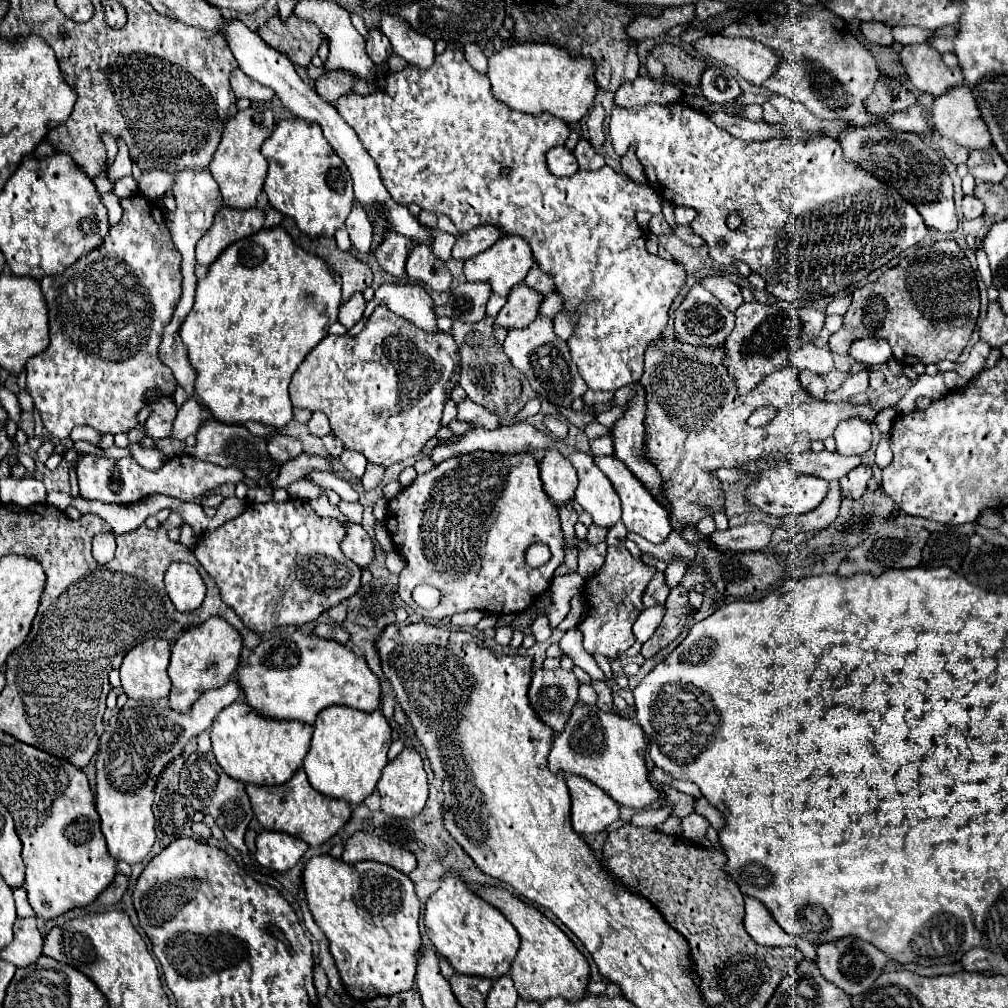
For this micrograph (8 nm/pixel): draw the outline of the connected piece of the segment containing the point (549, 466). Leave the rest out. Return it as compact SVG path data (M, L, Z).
M545 452L543 462L539 464L543 490L551 498L553 504L569 502L575 496L577 488L577 472L569 460L565 460L559 452Z

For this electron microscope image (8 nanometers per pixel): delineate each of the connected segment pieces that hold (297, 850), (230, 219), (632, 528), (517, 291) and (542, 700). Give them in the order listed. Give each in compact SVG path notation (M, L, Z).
M263 830L257 836L255 858L265 868L287 872L299 862L299 858L305 854L307 848L309 846L303 840L297 840L295 836Z
M223 206L221 212L217 212L211 230L197 244L197 264L211 266L227 246L255 234L261 226L263 214L257 208L235 210Z
M599 458L599 470L605 472L605 476L611 480L611 484L615 486L621 504L623 504L623 524L627 526L629 532L637 532L643 538L647 538L653 544L661 544L667 540L667 536L671 534L671 524L669 524L669 512L643 488L643 484L629 472L629 468L619 462L617 458Z
M517 284L511 288L507 304L501 308L501 312L495 318L493 328L525 328L537 318L537 308L543 296L539 296L535 290L527 288L525 284Z
M557 668L557 670L535 670L533 682L529 686L529 704L535 714L547 724L553 734L561 734L571 708L577 702L579 680L573 672Z

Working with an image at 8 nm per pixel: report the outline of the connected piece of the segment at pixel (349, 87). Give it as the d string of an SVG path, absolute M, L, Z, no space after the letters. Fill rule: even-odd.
M325 72L323 76L319 76L315 80L315 92L329 104L337 104L337 100L341 96L347 96L347 94L353 94L353 88L355 88L355 82L351 74L347 72Z

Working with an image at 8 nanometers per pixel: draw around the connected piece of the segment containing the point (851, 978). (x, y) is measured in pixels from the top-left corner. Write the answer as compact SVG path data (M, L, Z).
M845 938L845 940L817 946L817 966L819 966L821 974L829 982L833 982L837 988L841 988L847 996L857 996L857 994L865 992L867 988L871 988L873 982L881 976L885 964L887 964L885 954L863 940Z

